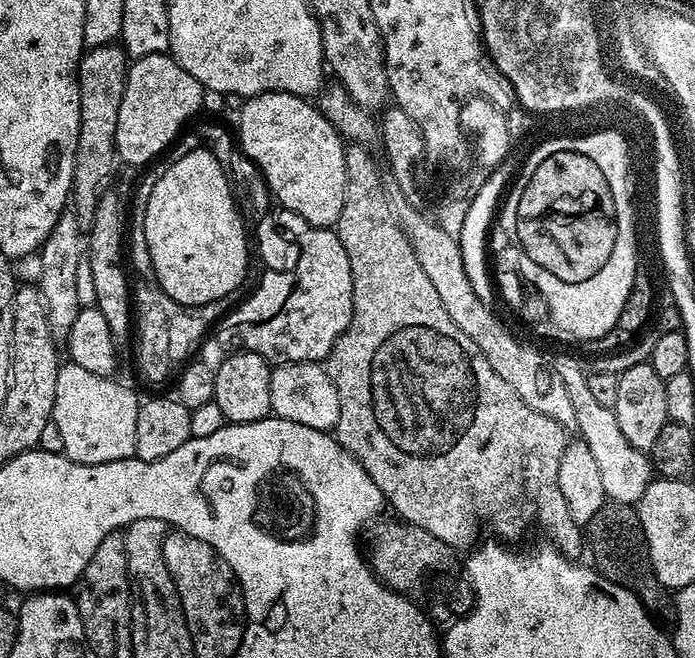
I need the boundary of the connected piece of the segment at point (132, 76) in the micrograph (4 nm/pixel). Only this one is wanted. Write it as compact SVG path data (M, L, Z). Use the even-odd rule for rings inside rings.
M159 52L133 59L128 66L128 77L124 80L122 106L118 106L118 130L116 131L116 155L128 164L148 166L164 147L171 145L181 135L184 123L195 112L201 111L205 88L193 76L182 70L180 63L171 55Z

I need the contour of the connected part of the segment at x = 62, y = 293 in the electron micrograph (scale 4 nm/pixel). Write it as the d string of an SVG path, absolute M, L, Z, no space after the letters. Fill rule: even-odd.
M65 210L60 215L54 230L50 230L46 242L40 248L39 256L42 274L38 287L46 306L48 325L53 337L67 338L70 326L74 326L74 318L78 318L81 309L77 293L77 269L80 260L86 256L86 240L78 226L78 218L71 210Z

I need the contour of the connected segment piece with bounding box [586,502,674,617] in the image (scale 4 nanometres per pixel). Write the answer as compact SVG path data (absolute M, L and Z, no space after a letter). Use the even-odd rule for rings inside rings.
M605 502L586 525L586 548L592 551L591 563L596 571L610 582L633 592L649 614L660 617L673 611L673 593L664 588L654 574L648 557L648 545L644 542L644 532L640 528L640 518L633 505Z

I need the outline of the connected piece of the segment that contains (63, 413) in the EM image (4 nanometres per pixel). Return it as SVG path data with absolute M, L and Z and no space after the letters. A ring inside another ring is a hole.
M66 362L61 365L55 382L54 410L52 424L56 428L63 455L74 462L84 465L101 465L102 462L114 462L131 459L136 453L137 410L140 397L130 388L116 384L115 379L85 370L82 366Z

